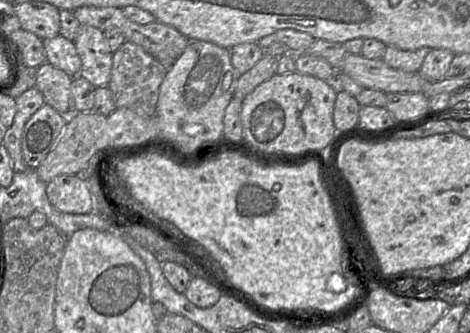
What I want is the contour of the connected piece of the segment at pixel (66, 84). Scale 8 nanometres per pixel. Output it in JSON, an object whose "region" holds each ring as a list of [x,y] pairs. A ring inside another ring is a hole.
{"region":[[[47,61],[36,69],[35,87],[42,93],[44,103],[66,118],[81,113],[72,108],[72,81],[73,77]]]}

